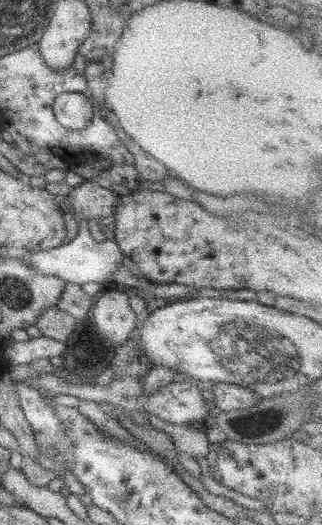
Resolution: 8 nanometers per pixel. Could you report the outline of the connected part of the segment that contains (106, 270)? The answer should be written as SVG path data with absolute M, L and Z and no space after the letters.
M82 218L81 223L78 227L78 231L76 232L76 237L74 237L71 241L69 241L69 243L67 243L65 245L61 244L61 245L56 246L55 248L52 248L49 250L36 250L35 252L31 252L31 253L28 252L23 258L17 258L17 259L23 259L25 262L27 262L27 264L30 267L33 267L37 272L40 272L41 274L53 275L53 276L62 278L63 280L65 280L65 282L73 282L78 285L87 284L87 282L97 282L99 284L102 284L103 289L105 289L105 288L107 288L107 284L111 284L111 282L114 282L112 279L113 274L115 274L115 272L117 272L117 265L122 264L121 260L123 260L123 255L124 254L119 250L118 244L114 240L105 239L103 241L95 242L95 240L93 240L91 238L91 235L89 235L89 231L87 230L86 218Z

